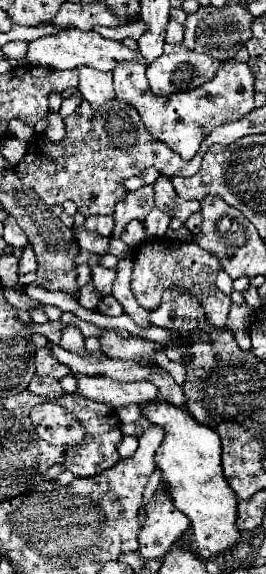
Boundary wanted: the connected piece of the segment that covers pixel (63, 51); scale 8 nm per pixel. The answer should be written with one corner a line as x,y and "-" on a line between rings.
74,28
62,30
54,36
42,36
34,42
28,42
28,52
26,52
24,60
30,66
42,66
42,68
52,68
52,70
72,70
78,66
90,66
90,68
102,70
102,72
112,72
116,68
116,64
122,60
136,60
136,62
146,64
146,60
140,56
140,52
126,48
122,42
102,38
100,34
96,34
92,30
82,32
82,30
74,30

